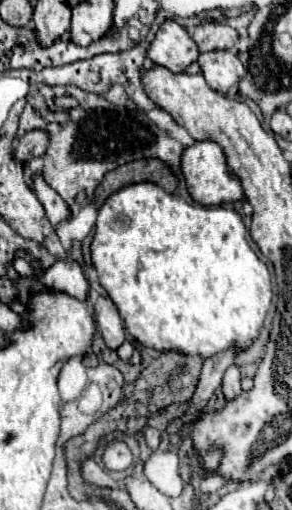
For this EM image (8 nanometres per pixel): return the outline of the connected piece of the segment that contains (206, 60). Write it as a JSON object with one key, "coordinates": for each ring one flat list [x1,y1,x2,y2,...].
{"coordinates":[[213,50,199,54,199,66,207,84,225,94,245,72,241,60,231,50]]}

